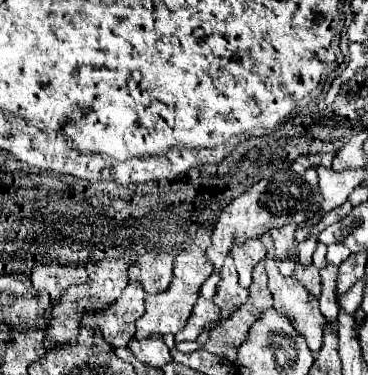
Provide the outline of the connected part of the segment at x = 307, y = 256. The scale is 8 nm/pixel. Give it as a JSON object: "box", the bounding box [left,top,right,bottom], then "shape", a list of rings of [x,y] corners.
{"box":[299,235,317,265],"shape":[[[309,235],[305,241],[299,243],[299,259],[301,259],[301,263],[305,263],[305,265],[311,263],[311,255],[313,255],[315,247],[317,247],[317,237],[315,235]]]}

